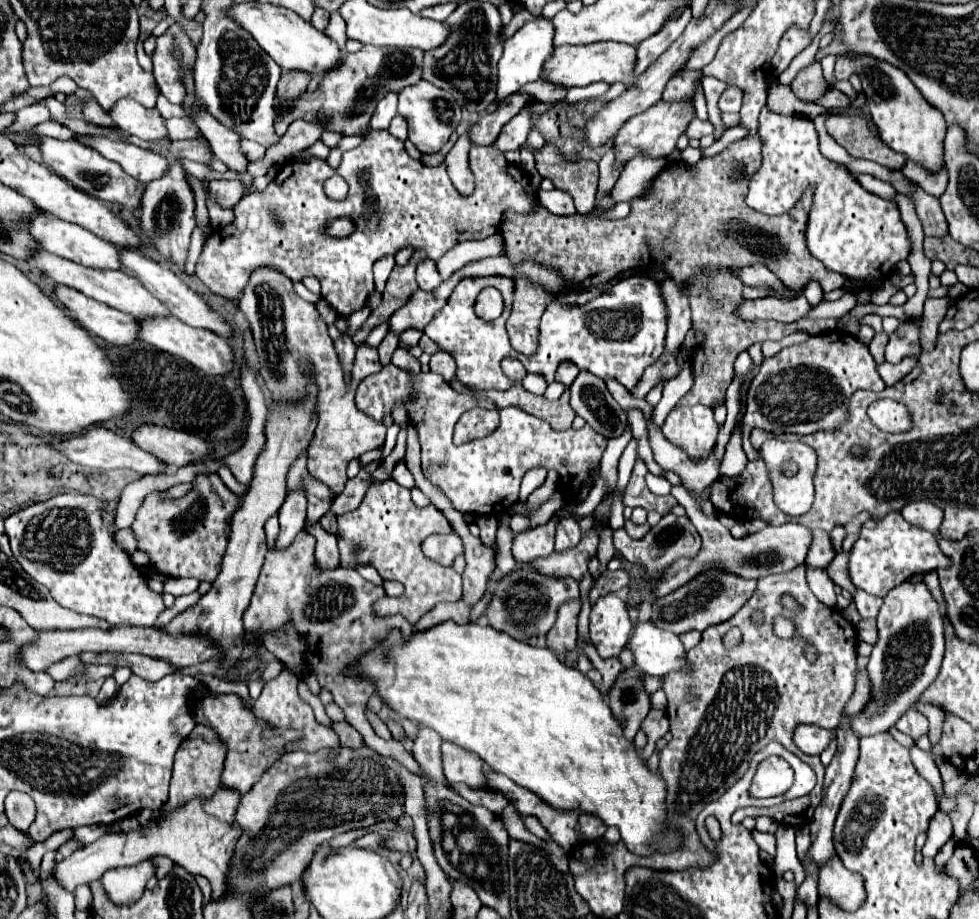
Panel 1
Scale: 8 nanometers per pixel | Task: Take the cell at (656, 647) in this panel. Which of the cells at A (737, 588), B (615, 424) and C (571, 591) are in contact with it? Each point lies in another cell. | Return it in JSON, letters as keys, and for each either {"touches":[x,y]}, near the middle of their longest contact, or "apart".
{"A":{"touches":[663,628]},"B":"apart","C":"apart"}

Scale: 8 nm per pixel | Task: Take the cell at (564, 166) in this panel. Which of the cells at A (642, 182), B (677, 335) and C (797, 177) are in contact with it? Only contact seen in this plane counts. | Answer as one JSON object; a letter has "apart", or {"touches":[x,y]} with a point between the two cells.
{"A":{"touches":[649,185]},"B":{"touches":[685,296]},"C":{"touches":[748,190]}}

